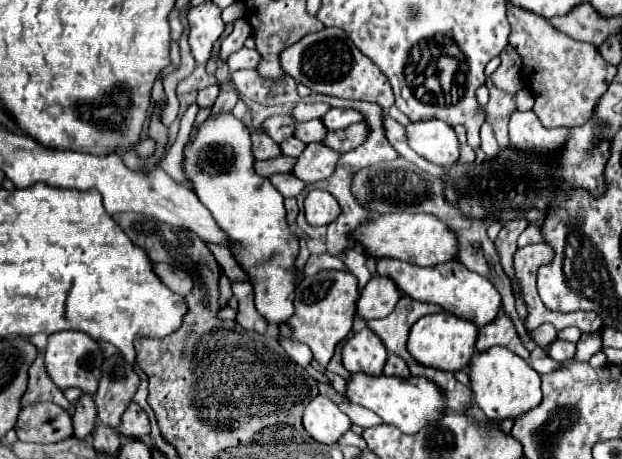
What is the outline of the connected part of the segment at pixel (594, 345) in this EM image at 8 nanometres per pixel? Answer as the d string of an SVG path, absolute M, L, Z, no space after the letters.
M599 329L597 335L589 335L589 343L577 343L577 353L575 353L573 361L577 361L577 363L589 361L601 349L601 335L603 335L603 329Z

